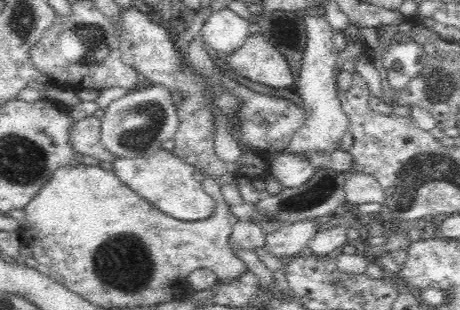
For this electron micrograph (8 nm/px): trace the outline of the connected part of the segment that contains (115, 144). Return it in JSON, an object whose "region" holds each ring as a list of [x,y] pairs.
{"region":[[[161,84],[139,86],[127,95],[115,99],[100,118],[100,138],[106,150],[118,158],[137,158],[154,155],[162,143],[173,138],[178,130],[179,116],[171,92]]]}

